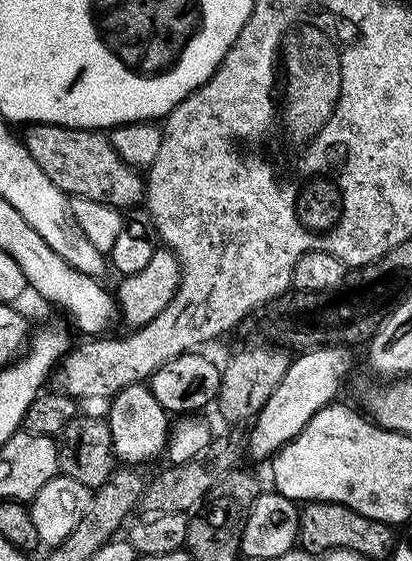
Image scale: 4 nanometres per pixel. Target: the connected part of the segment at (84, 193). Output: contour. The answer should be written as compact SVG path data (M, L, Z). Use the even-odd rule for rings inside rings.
M34 122L24 127L23 141L31 160L43 168L43 176L67 196L86 198L118 208L133 208L144 199L142 175L125 163L111 148L108 133L80 130L74 126L56 126L50 122Z

